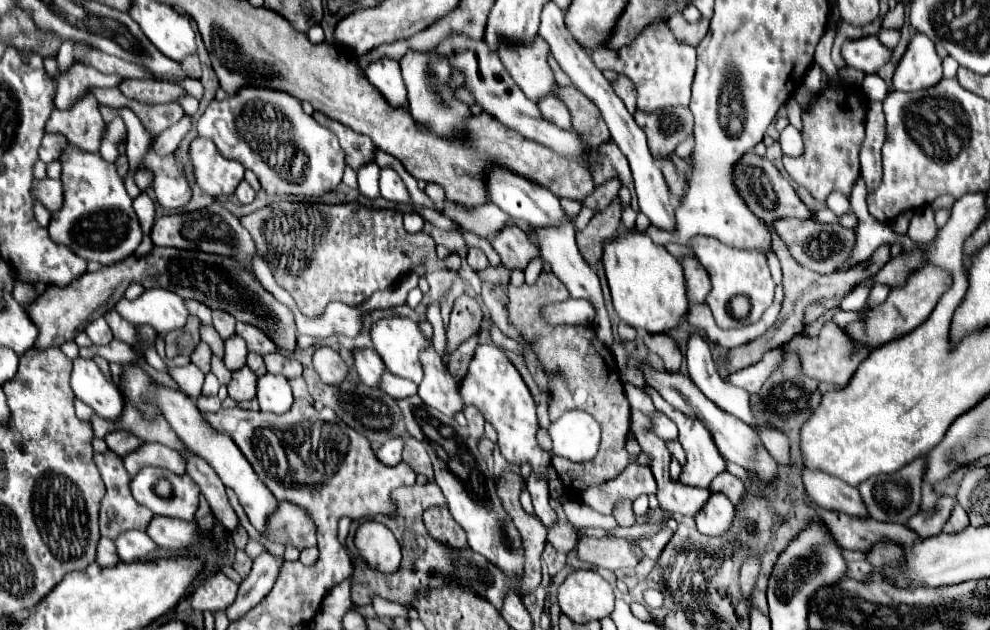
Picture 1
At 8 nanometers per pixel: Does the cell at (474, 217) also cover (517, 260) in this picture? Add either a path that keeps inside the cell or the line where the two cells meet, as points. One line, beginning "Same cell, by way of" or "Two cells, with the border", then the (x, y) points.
Two cells, with the border (490, 240), (494, 235), (498, 234), (500, 229), (511, 226), (520, 228), (531, 238)

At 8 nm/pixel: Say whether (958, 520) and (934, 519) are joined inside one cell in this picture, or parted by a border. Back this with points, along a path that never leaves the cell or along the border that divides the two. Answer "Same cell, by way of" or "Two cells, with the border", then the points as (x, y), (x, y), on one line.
Two cells, with the border (942, 533), (943, 526), (947, 523), (947, 520), (949, 519), (949, 516), (951, 515), (953, 508), (958, 503)

